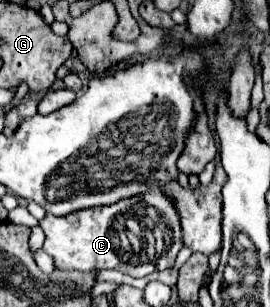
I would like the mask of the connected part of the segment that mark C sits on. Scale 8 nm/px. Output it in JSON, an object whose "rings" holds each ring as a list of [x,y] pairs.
{"rings":[[[160,190],[138,194],[108,206],[78,210],[68,216],[46,214],[40,226],[46,234],[44,250],[54,258],[54,264],[60,270],[114,268],[134,278],[142,278],[154,270],[174,266],[174,260],[184,246],[176,206]]]}

